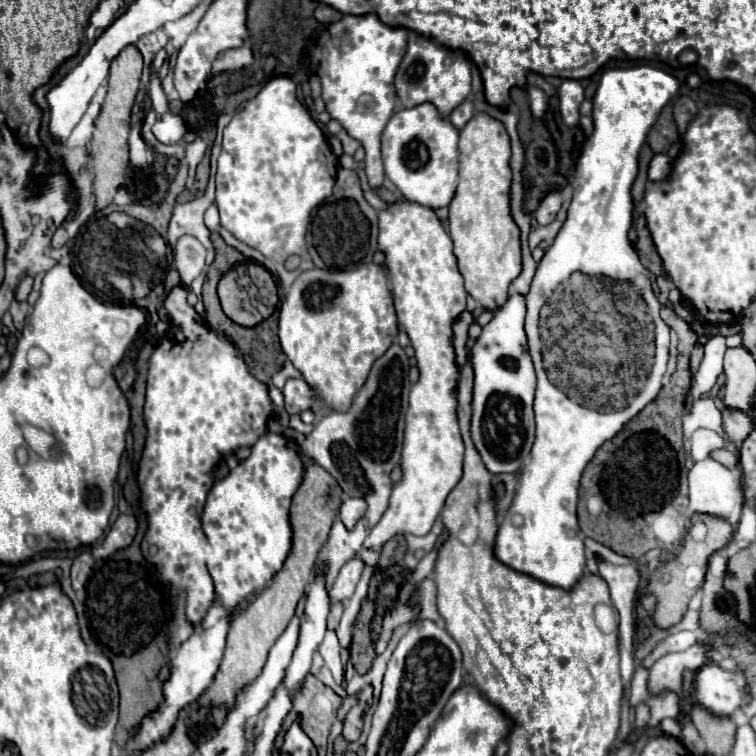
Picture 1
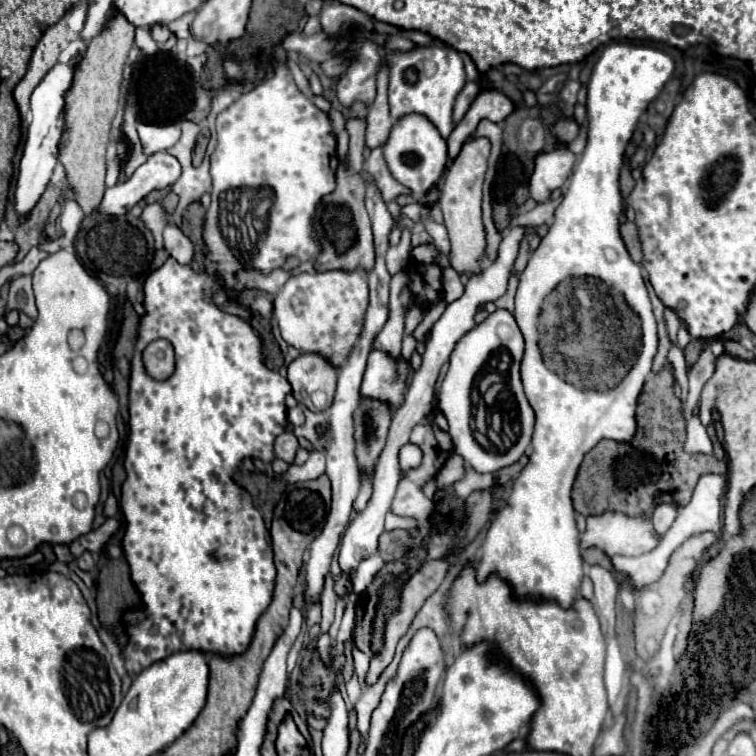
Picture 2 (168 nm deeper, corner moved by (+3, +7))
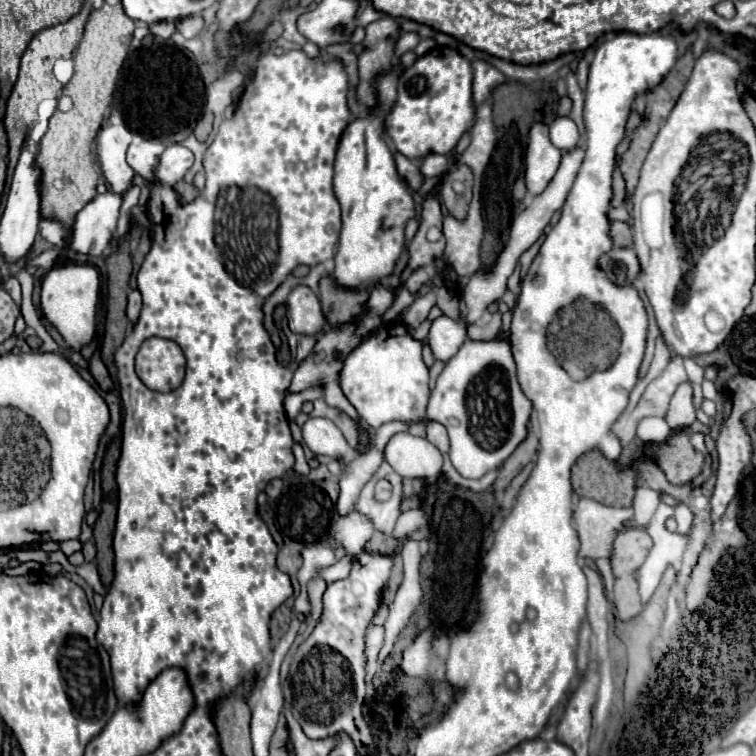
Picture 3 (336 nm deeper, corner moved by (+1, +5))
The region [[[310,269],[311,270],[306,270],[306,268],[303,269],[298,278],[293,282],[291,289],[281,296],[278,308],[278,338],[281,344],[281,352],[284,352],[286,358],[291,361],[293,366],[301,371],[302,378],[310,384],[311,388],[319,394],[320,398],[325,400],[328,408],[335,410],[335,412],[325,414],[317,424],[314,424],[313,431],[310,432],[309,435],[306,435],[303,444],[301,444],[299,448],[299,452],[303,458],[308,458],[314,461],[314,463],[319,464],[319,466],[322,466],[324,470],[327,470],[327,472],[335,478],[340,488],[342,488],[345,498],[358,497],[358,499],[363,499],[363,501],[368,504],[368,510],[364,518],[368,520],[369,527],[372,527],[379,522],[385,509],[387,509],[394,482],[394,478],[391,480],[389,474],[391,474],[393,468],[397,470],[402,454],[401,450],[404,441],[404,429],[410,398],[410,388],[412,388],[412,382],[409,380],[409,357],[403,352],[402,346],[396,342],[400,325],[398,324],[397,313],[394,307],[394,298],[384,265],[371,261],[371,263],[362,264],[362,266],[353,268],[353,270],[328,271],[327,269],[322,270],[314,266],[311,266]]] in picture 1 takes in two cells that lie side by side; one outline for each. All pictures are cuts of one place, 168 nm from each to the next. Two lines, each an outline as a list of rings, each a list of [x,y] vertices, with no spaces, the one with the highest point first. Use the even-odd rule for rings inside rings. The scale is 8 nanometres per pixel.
[[[371,261],[353,270],[303,269],[279,303],[281,352],[335,412],[347,412],[372,364],[396,341],[400,325],[384,265]]]
[[[394,341],[383,356],[377,358],[372,364],[367,381],[355,394],[347,412],[325,414],[317,424],[314,424],[313,431],[306,435],[299,448],[303,458],[308,458],[319,464],[335,478],[337,484],[342,488],[345,498],[358,497],[368,504],[364,518],[368,520],[369,527],[375,526],[387,509],[394,482],[394,478],[391,480],[389,474],[393,468],[397,470],[400,463],[410,388],[412,388],[412,382],[409,380],[409,365],[409,357],[403,352],[402,346]]]

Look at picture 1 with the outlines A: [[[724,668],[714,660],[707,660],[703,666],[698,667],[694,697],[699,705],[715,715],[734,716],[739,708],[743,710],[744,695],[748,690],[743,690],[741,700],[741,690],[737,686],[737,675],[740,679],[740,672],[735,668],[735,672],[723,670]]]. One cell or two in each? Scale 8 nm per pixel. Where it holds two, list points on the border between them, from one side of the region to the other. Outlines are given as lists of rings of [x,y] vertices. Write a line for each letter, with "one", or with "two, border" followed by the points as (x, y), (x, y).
A: one

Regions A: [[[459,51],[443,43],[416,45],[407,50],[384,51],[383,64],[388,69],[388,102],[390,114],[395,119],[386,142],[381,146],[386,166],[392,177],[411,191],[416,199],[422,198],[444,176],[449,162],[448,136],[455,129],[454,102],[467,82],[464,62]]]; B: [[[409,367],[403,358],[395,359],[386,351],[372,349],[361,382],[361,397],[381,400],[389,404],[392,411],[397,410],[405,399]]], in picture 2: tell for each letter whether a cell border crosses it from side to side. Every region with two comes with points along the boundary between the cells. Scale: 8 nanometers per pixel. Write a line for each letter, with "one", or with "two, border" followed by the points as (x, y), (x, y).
A: two, border (395, 119), (408, 112), (420, 112), (436, 127), (439, 134), (446, 138)
B: one

